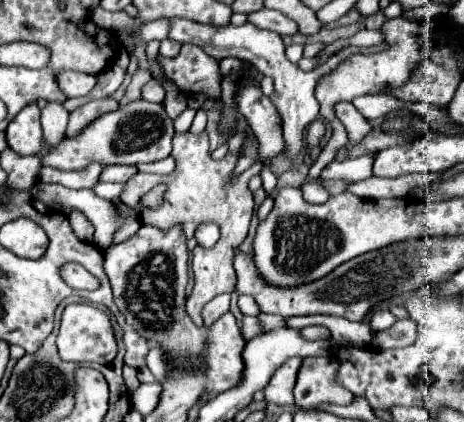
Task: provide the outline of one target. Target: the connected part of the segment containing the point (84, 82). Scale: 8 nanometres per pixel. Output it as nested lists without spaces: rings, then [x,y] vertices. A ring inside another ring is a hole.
[[[64,70],[62,74],[58,74],[58,84],[68,98],[80,98],[80,96],[90,94],[90,90],[96,84],[96,76],[84,74],[84,72],[66,72]]]

